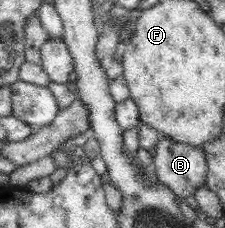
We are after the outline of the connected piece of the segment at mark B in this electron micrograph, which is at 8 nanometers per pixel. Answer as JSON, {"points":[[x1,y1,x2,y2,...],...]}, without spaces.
{"points":[[161,136,154,149,151,167,160,186,172,190,174,197,185,199,205,184,205,153,201,147,177,143]]}

